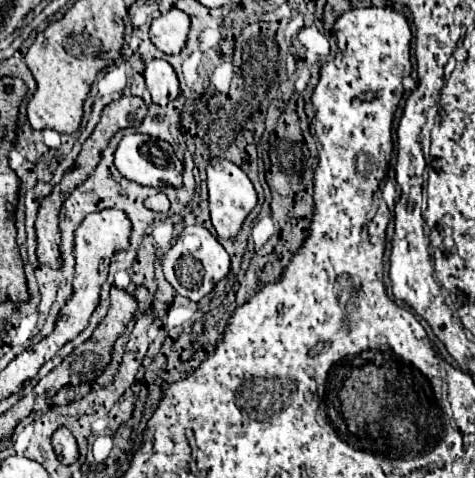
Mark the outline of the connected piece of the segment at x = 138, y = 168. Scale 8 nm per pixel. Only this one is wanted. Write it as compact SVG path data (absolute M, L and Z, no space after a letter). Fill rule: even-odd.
M127 134L121 138L115 150L115 166L127 178L143 186L181 186L183 164L175 156L173 148L167 142L155 140L147 134Z

